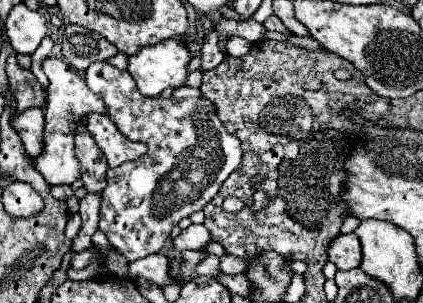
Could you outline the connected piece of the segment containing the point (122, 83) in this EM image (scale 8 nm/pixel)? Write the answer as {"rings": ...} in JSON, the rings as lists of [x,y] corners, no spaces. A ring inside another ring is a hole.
{"rings":[[[97,61],[85,71],[87,85],[93,93],[103,97],[111,121],[131,141],[141,141],[149,151],[137,159],[123,163],[117,169],[107,171],[107,189],[101,195],[101,221],[99,229],[107,235],[109,243],[125,255],[129,261],[143,259],[159,253],[171,235],[171,229],[195,211],[201,211],[221,189],[229,173],[241,163],[241,141],[227,133],[219,121],[213,103],[201,99],[175,99],[175,97],[143,97],[137,91],[133,77],[127,71],[119,71],[105,61]]]}

